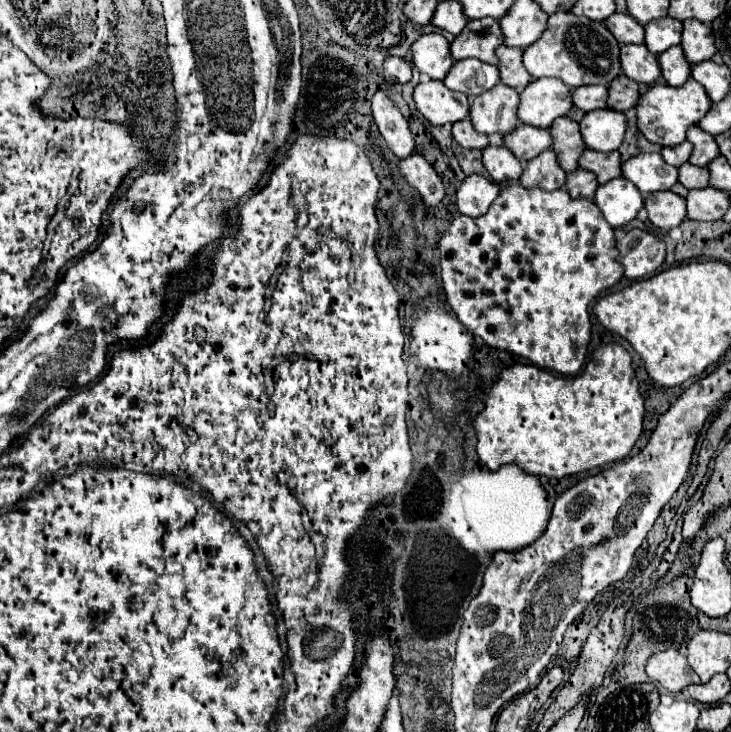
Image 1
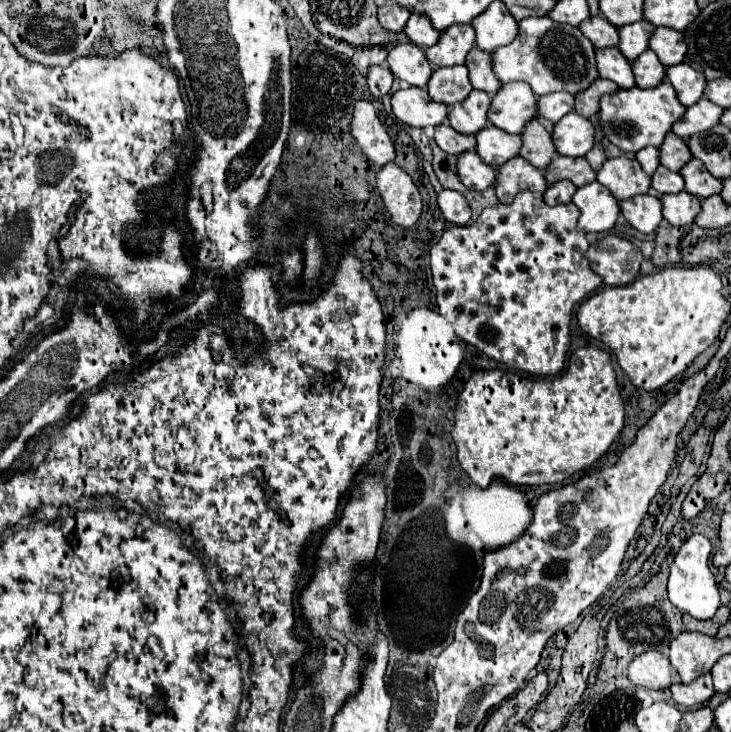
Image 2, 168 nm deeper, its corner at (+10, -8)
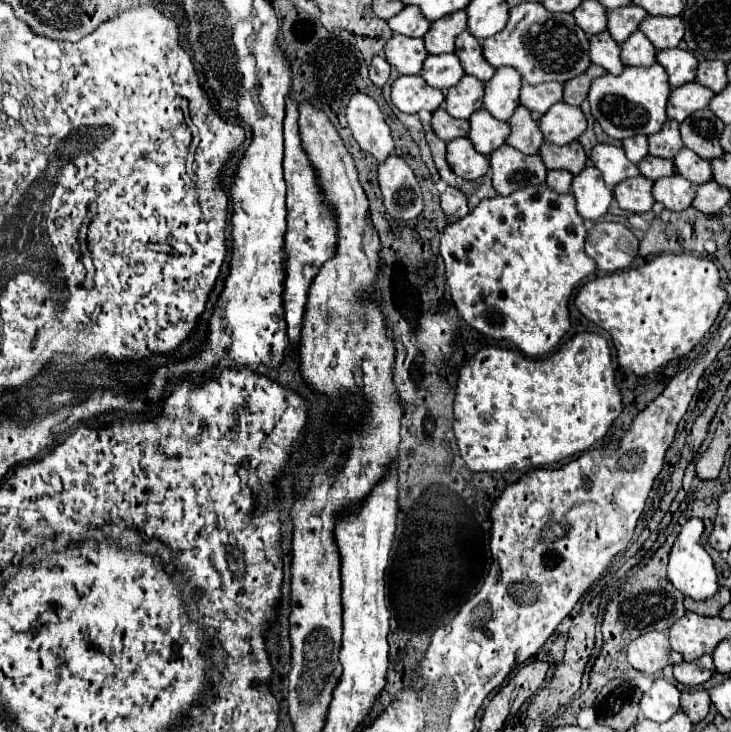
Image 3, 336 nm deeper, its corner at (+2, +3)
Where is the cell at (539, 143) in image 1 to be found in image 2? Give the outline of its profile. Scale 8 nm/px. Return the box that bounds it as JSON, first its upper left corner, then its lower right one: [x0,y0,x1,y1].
[476,124,522,168]

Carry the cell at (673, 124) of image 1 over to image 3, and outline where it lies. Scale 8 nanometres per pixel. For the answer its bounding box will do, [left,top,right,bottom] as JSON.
[588,63,670,139]

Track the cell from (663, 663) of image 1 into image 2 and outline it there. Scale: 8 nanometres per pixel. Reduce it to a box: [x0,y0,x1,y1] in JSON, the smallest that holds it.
[628,650,680,690]

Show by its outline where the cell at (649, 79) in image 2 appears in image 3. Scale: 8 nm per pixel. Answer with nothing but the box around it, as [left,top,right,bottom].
[620,31,656,67]

